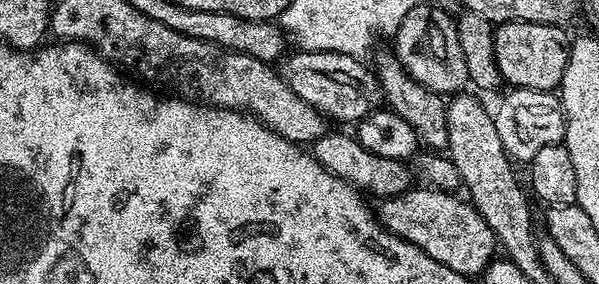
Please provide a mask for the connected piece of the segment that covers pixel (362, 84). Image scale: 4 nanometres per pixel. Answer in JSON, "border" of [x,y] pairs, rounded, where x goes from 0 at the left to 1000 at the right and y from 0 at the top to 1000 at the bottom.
{"border":[[[494,176],[489,187],[489,197],[476,194],[466,215],[467,271],[484,303],[484,317],[491,317],[491,331],[497,331],[497,345],[504,345],[504,359],[518,359],[518,373],[524,373],[524,387],[536,394],[549,426],[569,423],[588,444],[636,377],[634,285],[626,250],[608,229],[606,208],[563,183]]]}

